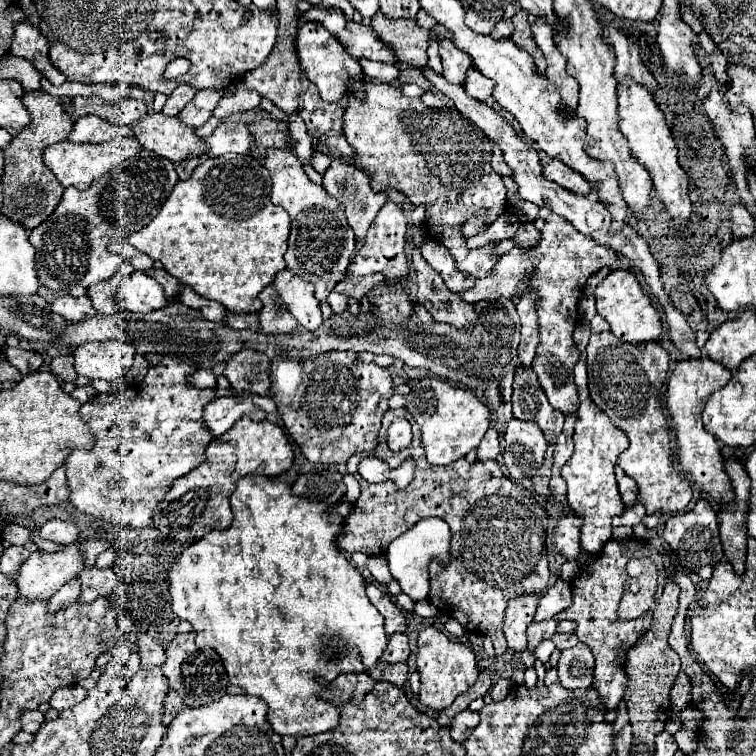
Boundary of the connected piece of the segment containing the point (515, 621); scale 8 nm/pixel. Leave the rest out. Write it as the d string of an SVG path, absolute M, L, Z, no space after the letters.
M523 593L521 597L513 597L509 601L505 609L505 621L503 621L503 635L509 643L509 649L521 653L527 647L525 631L533 621L537 603L539 603L539 597L533 593Z

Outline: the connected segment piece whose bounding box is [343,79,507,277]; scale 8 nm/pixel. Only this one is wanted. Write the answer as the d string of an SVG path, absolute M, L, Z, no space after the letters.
M371 79L365 81L365 101L359 101L355 95L349 95L349 105L345 109L345 123L343 133L351 147L357 151L357 163L363 171L371 173L371 189L373 191L385 191L387 187L393 187L409 197L413 205L427 205L425 209L425 229L431 237L439 239L445 247L451 249L457 261L457 269L463 269L465 273L473 277L487 277L495 269L495 261L501 257L495 253L497 241L487 243L485 247L479 247L475 251L467 249L467 239L461 233L461 225L471 215L481 213L485 217L485 229L505 213L507 197L505 197L505 185L501 177L491 167L491 141L469 121L463 117L455 107L453 109L431 109L421 103L421 99L411 99L401 93L397 85L387 83L373 83Z

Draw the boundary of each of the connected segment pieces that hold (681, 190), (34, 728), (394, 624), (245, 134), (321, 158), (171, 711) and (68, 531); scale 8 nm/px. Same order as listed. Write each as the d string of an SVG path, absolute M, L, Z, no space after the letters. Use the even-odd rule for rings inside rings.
M619 81L617 93L619 93L621 133L629 141L633 155L651 173L657 195L661 197L669 215L673 215L675 227L681 229L687 225L687 217L691 215L691 203L687 203L687 175L677 163L677 145L675 145L673 135L671 135L671 129L669 129L661 109L657 107L655 99L651 97L651 93L643 85L637 85L635 81Z
M25 711L25 713L21 713L23 731L27 731L27 733L37 733L41 729L43 721L45 721L45 715L41 711Z
M367 585L367 597L377 607L377 611L385 617L387 637L391 637L393 633L405 633L405 617L385 591L381 591L377 585Z
M223 121L213 135L203 139L209 147L209 157L219 157L225 153L249 153L253 145L253 137L249 133L249 125Z
M313 151L313 169L317 171L317 173L325 173L327 169L329 169L329 163L331 163L331 159L327 157L327 155L323 155L323 153L319 153L319 151Z
M169 691L167 699L165 699L165 711L163 711L163 725L167 727L173 717L183 709L183 703L181 703L181 697L175 693L175 691Z
M49 519L45 525L39 527L39 537L49 539L53 543L59 545L67 545L67 543L75 543L79 539L79 529L73 523L61 521L61 519Z

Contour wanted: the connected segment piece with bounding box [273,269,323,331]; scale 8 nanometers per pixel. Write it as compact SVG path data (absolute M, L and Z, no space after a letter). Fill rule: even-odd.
M283 269L277 273L273 281L281 299L287 305L287 311L309 331L315 331L321 325L321 309L315 297L313 283L297 277L291 269Z

